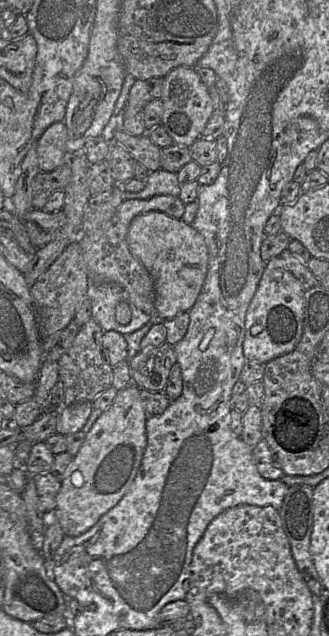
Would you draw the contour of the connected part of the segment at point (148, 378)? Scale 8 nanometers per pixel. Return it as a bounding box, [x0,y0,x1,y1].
[128,343,176,392]

